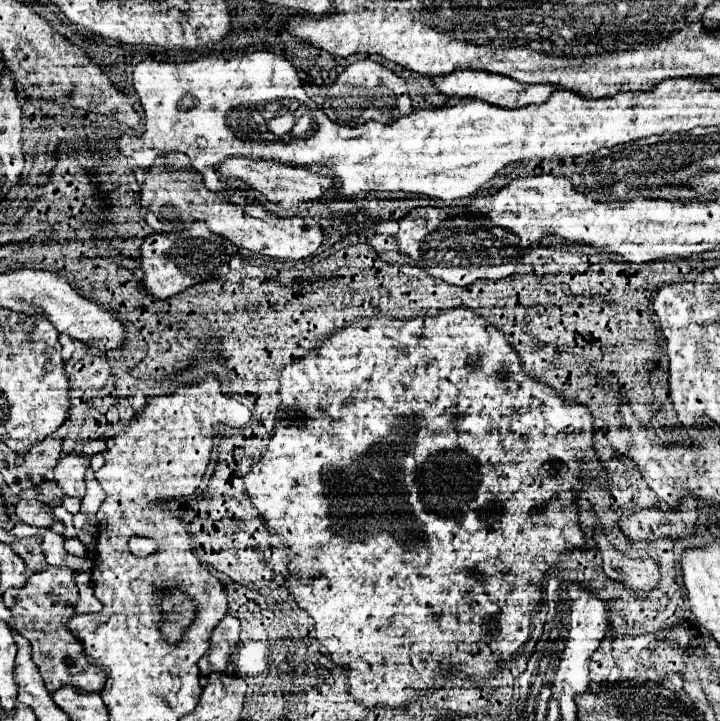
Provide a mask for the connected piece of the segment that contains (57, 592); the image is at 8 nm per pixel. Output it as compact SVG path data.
M47 568L29 578L23 588L5 590L1 596L5 606L11 610L13 618L7 622L11 630L23 634L33 648L33 662L39 668L39 674L49 692L59 690L61 686L75 686L85 692L101 692L105 686L105 672L93 666L85 658L85 650L77 636L67 630L69 618L75 614L75 604L79 600L73 572L67 568Z

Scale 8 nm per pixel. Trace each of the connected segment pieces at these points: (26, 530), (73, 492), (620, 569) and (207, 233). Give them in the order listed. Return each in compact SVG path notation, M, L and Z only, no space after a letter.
M19 522L19 524L15 524L15 526L13 526L11 534L13 534L15 538L27 538L27 536L41 534L41 530L39 530L39 528L35 528L35 526L29 526L29 524L23 524L23 522Z
M63 456L55 466L55 478L65 496L83 498L85 496L85 470L89 468L89 458L85 456Z
M601 528L595 530L595 540L603 554L603 572L607 574L607 578L635 592L649 592L659 586L659 580L661 580L659 570L651 558L643 558L643 560L625 558L625 554L621 554L609 544Z
M195 222L193 228L183 232L171 232L171 234L151 234L143 240L143 288L149 290L155 298L169 298L183 290L187 290L193 284L223 278L229 272L229 260L231 254L227 252L225 238L213 234L205 222Z

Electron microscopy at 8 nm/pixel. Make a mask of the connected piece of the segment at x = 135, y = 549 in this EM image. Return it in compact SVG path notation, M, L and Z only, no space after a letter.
M131 536L129 540L129 552L135 556L149 556L157 552L157 542L151 538L141 538L141 536Z

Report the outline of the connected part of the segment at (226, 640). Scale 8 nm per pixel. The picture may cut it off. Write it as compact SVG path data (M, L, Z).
M227 614L211 634L211 646L207 654L201 658L199 668L201 676L209 676L211 672L227 672L229 658L239 642L239 620Z

